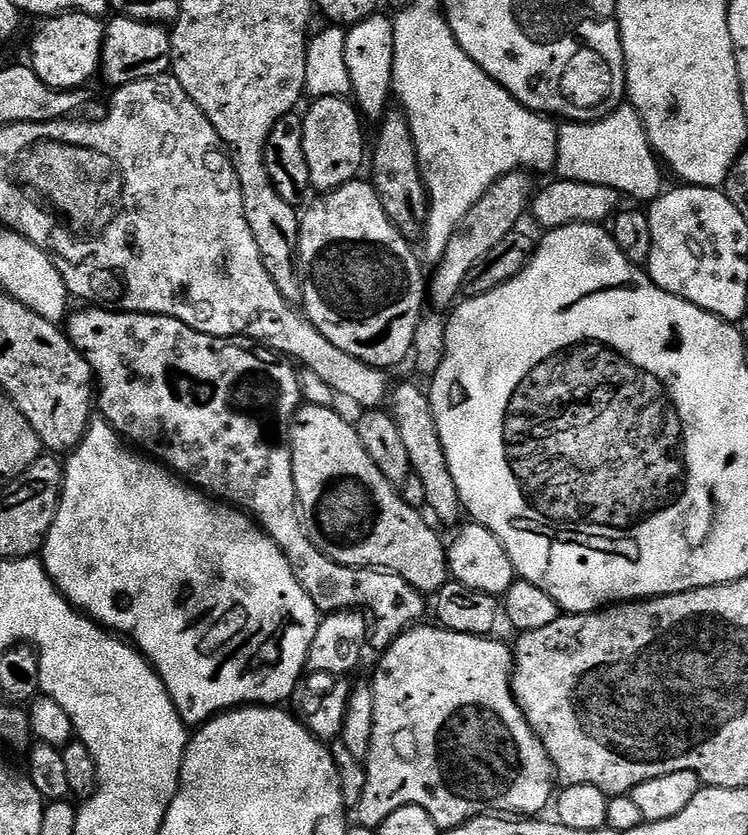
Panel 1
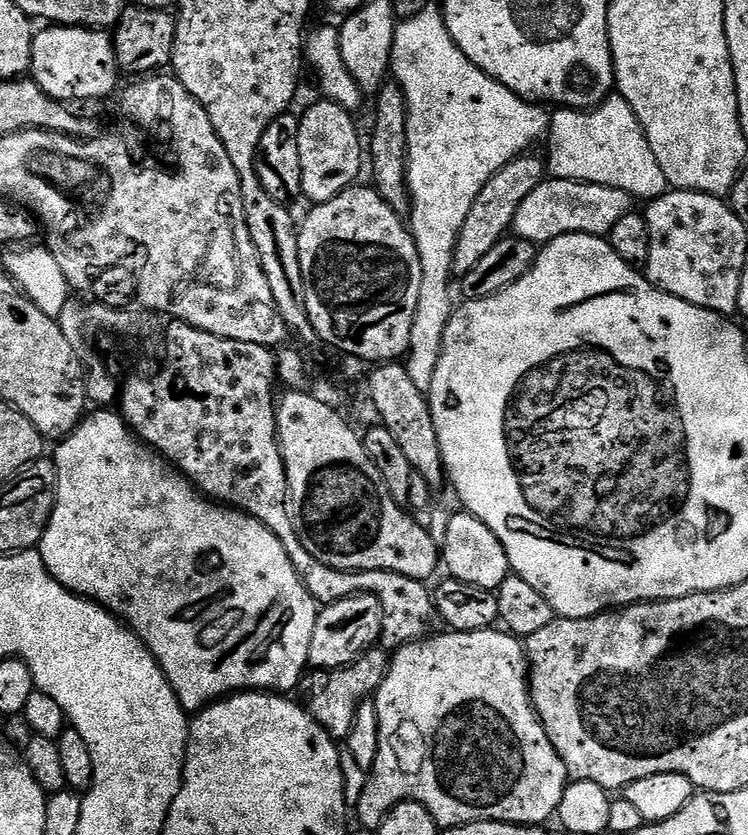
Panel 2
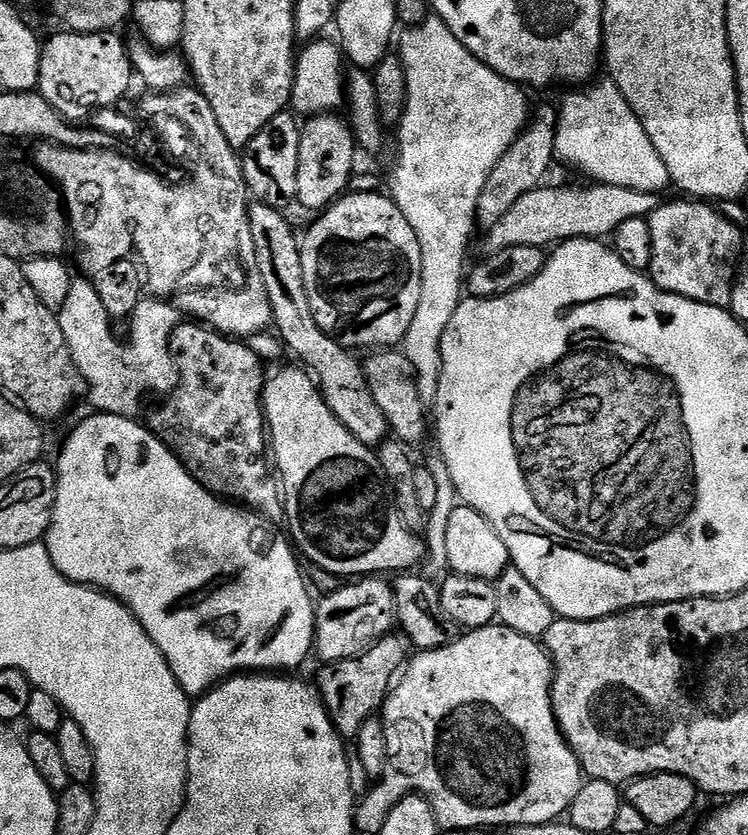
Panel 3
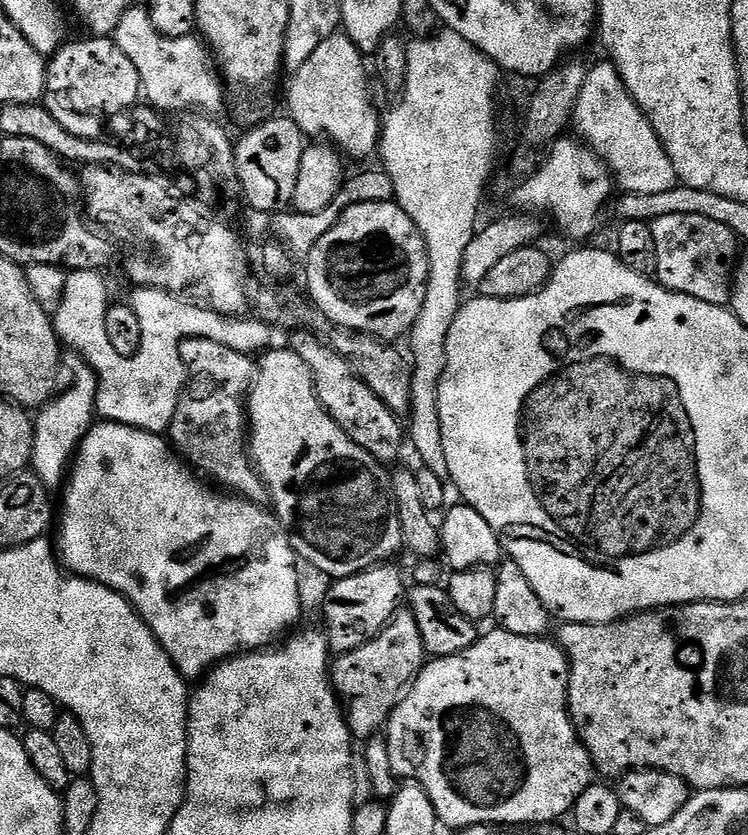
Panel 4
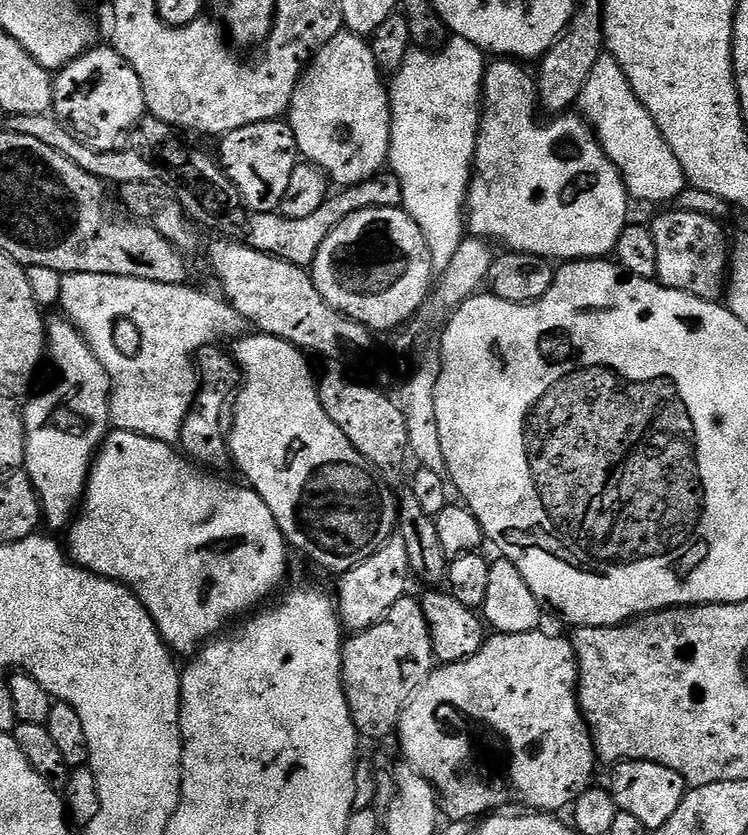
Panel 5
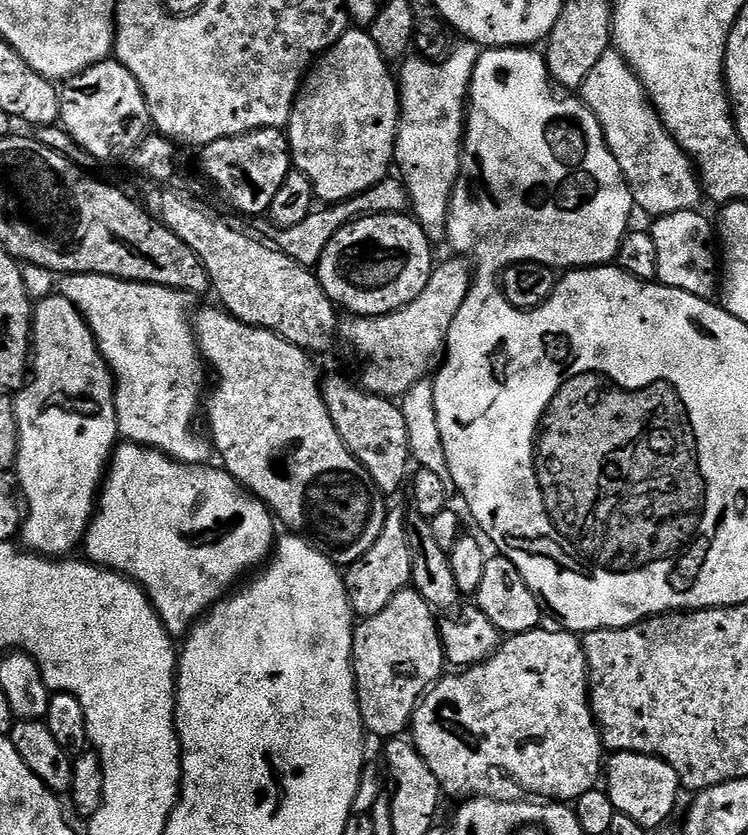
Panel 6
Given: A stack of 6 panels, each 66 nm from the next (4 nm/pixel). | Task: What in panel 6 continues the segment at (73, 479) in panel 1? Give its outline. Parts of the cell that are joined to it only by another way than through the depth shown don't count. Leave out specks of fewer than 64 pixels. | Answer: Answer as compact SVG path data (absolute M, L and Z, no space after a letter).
M131 442L117 443L110 457L108 471L104 478L102 491L98 497L95 513L92 521L88 523L88 532L84 535L82 541L83 555L91 563L111 568L112 571L120 572L123 576L139 584L141 590L148 595L148 601L154 606L158 618L174 638L183 637L191 629L193 623L199 620L205 612L208 612L213 606L220 603L249 573L259 569L273 555L274 545L278 539L278 531L276 532L278 524L268 505L263 500L257 500L243 484L239 484L229 472L225 472L223 467L212 467L211 463L180 464L176 460L171 460L164 452L159 452L156 448L147 448L145 444L134 444Z

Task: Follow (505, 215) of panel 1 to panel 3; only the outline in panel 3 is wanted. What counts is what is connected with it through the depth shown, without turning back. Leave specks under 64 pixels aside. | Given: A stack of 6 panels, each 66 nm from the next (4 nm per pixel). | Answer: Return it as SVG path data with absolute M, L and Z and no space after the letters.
M555 103L544 104L540 109L531 113L527 126L520 132L519 138L502 154L498 166L490 170L490 178L486 178L486 186L482 186L482 194L478 198L476 207L476 218L481 229L487 230L522 198L522 194L530 194L530 190L541 187L552 168L552 160L557 159L556 155L556 118L558 108Z

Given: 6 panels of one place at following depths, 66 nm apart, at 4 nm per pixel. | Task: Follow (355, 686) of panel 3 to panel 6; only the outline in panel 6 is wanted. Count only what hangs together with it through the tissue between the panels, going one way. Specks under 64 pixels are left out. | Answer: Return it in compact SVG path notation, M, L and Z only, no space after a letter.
M409 586L403 588L378 614L363 617L352 633L352 673L356 683L356 697L362 722L369 733L383 738L400 738L409 731L416 707L424 693L441 679L446 672L444 647L440 638L437 613L424 601L422 594Z

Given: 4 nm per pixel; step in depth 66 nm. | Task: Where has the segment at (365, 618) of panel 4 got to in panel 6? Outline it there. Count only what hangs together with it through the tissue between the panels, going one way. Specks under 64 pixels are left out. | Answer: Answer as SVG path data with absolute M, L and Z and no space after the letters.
M389 507L388 517L382 526L382 534L378 534L378 542L374 542L374 546L370 546L370 550L366 550L362 558L347 565L343 577L353 613L360 618L378 614L378 610L384 609L386 602L390 602L394 594L411 585L410 542L405 509Z

